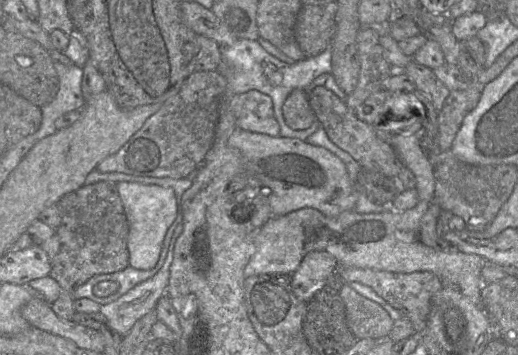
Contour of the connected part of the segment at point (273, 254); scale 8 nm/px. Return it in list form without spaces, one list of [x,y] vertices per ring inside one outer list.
[[[420,133],[396,134],[390,139],[390,144],[396,150],[405,167],[416,177],[416,189],[419,194],[419,203],[416,207],[405,211],[394,209],[382,213],[357,213],[354,210],[346,211],[335,217],[328,217],[314,208],[302,208],[280,217],[271,217],[253,234],[254,252],[244,268],[246,277],[265,274],[292,275],[300,266],[303,258],[312,251],[326,251],[333,255],[341,266],[382,270],[394,273],[413,273],[427,271],[437,275],[444,285],[454,286],[461,293],[477,304],[481,304],[481,289],[483,281],[481,271],[486,264],[485,259],[476,255],[451,248],[449,251],[440,251],[424,245],[420,239],[420,224],[434,199],[435,178],[433,167],[427,153],[420,144]]]

